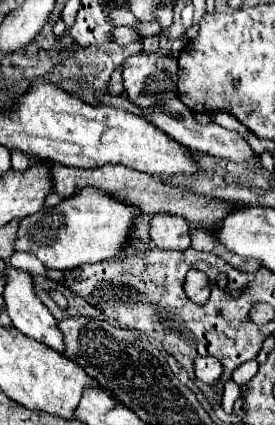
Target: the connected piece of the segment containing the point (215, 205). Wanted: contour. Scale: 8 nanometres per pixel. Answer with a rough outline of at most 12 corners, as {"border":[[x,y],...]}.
{"border":[[49,164],[61,198],[97,188],[131,198],[145,214],[183,216],[215,230],[241,206],[173,186],[159,176],[107,164]]}

